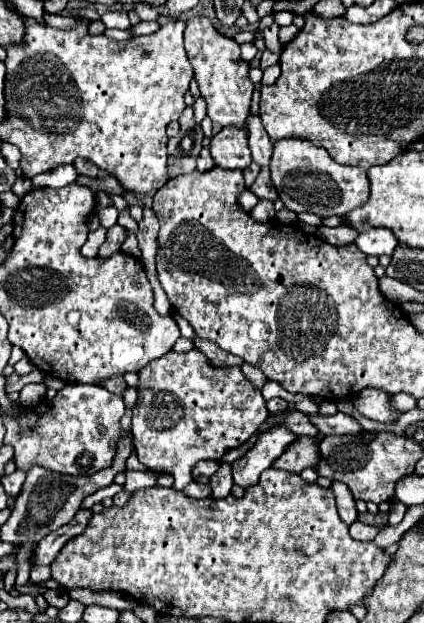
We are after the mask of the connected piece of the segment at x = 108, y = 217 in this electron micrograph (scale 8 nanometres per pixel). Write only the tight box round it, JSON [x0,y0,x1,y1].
[98,205,118,229]

